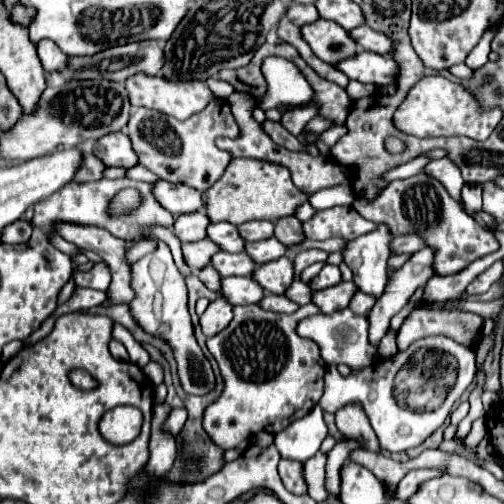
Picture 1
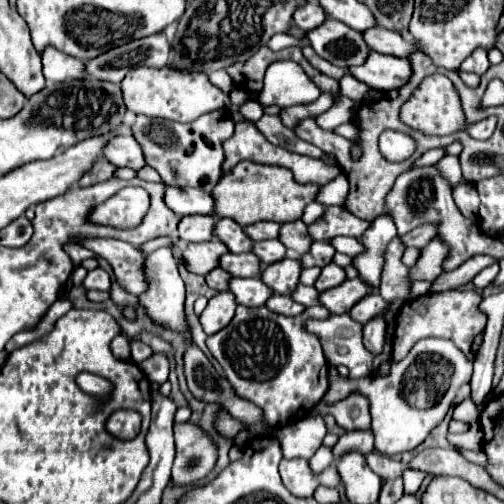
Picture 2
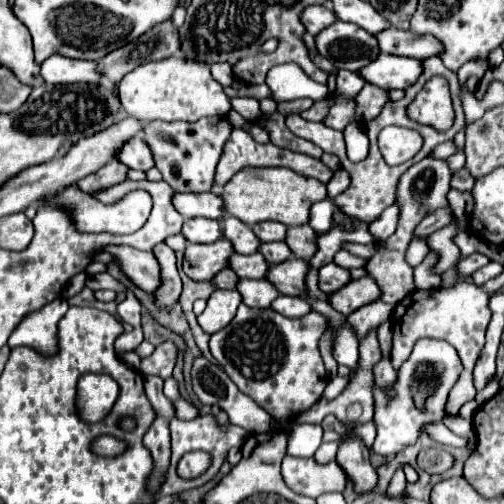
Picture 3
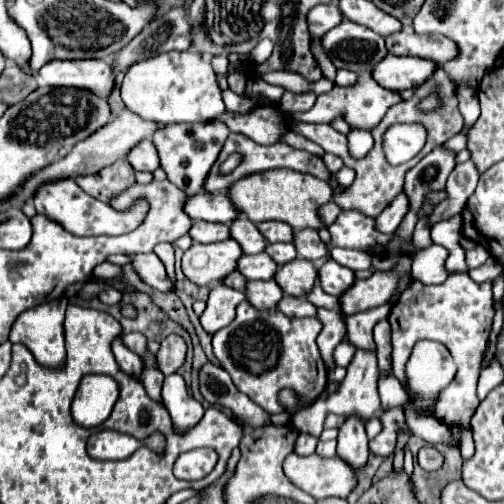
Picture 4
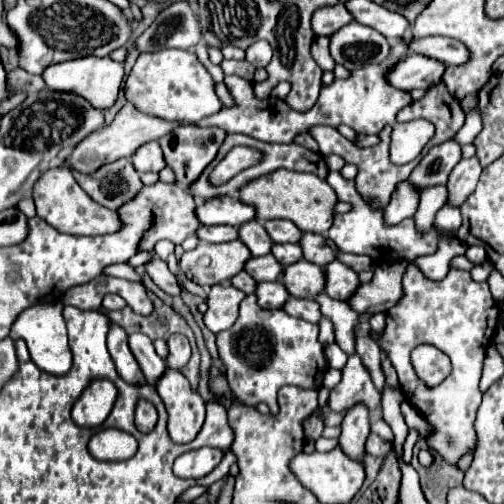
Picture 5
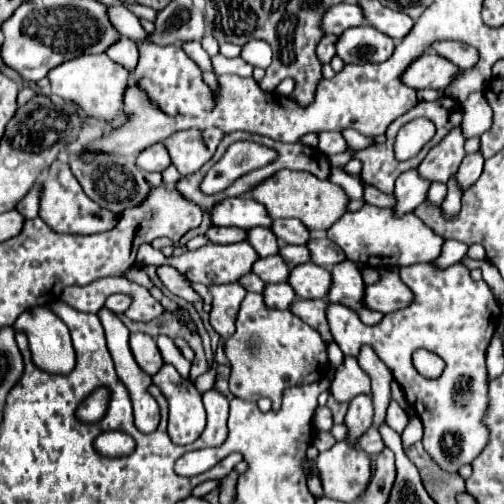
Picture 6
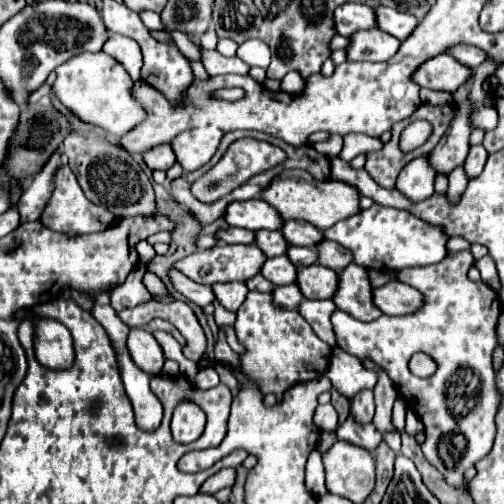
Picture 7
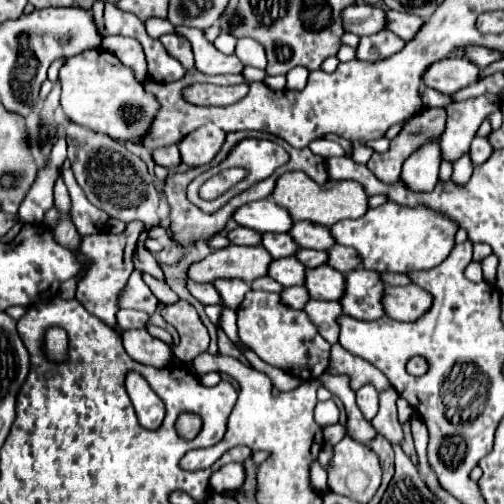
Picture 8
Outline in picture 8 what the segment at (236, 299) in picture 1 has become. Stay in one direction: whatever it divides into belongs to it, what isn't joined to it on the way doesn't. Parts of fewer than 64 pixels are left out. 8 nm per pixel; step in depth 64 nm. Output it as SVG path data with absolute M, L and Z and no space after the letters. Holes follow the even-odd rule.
M300 286L300 288L284 288L280 296L282 296L284 304L288 304L290 308L296 308L296 310L304 310L306 302L310 300L310 292L304 286Z

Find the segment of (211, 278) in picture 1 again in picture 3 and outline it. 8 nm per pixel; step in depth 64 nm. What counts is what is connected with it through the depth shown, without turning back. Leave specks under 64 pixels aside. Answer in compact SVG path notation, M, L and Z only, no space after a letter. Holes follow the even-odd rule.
M226 268L226 272L220 272L216 278L214 278L214 284L218 288L236 288L236 282L238 282L238 276L234 274L234 270Z

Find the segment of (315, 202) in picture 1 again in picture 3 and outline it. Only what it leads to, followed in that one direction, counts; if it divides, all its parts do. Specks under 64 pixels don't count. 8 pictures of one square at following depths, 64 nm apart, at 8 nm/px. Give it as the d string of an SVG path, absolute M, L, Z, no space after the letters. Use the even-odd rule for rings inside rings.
M334 172L332 180L328 182L328 198L336 198L338 194L342 194L350 184L350 176L348 172Z

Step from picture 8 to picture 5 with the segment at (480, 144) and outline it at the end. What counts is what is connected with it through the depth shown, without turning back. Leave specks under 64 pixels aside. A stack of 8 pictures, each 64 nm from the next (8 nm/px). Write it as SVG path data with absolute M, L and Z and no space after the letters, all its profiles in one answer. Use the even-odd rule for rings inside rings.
M476 156L460 160L448 180L448 192L450 192L448 200L452 200L452 204L462 204L468 198L468 194L474 192L480 172L482 172L482 166Z

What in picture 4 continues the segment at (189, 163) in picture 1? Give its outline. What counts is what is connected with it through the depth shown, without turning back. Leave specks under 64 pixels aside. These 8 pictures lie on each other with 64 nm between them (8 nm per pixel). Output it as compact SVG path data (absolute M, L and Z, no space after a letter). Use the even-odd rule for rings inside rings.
M210 120L196 124L168 124L160 128L160 132L152 136L152 140L158 148L160 164L166 170L168 180L176 186L182 186L184 192L200 192L200 184L204 184L204 176L208 174L212 162L216 162L228 134L230 132L222 122Z

